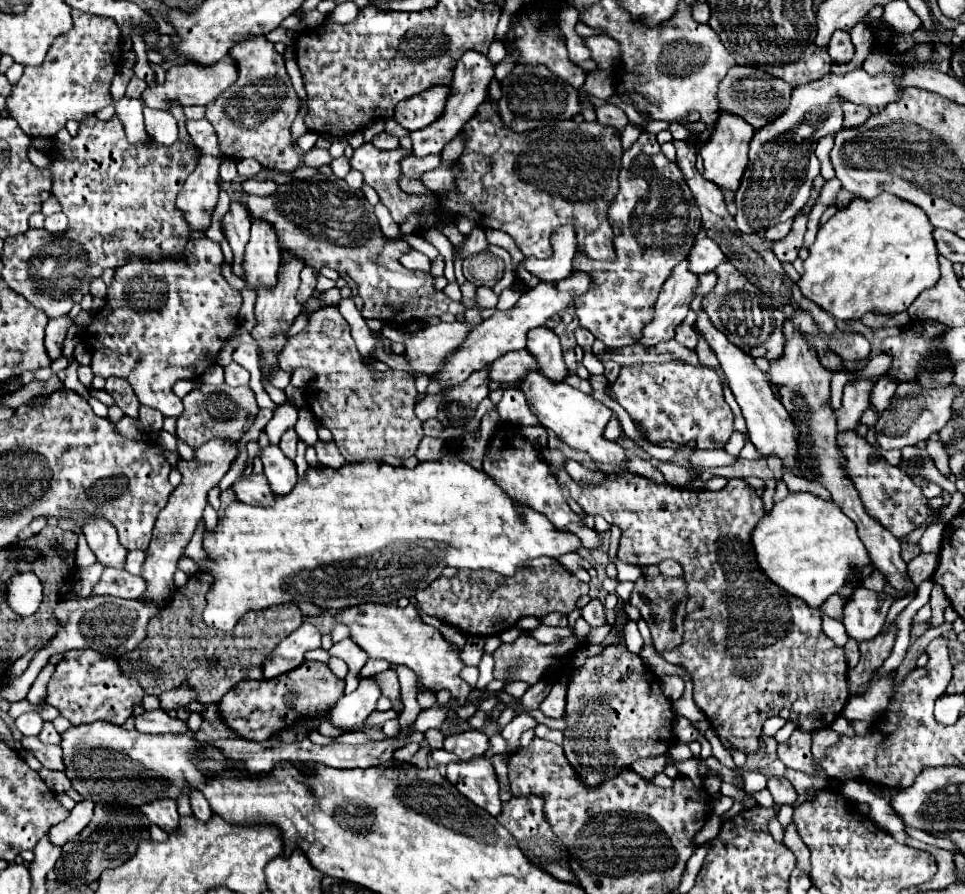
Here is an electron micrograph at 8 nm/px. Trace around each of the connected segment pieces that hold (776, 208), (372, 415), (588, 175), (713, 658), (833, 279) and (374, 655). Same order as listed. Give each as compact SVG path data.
M853 69L843 75L827 73L825 77L799 85L793 91L787 111L757 131L751 139L749 165L735 195L737 227L741 233L757 233L771 225L795 217L809 199L813 179L819 175L819 159L815 157L815 141L827 133L837 133L843 123L841 103L851 101L863 107L885 107L901 99L903 87L895 81L903 77L903 69L869 75L865 69Z
M323 307L317 313L313 313L309 317L307 327L301 333L287 339L287 347L283 347L283 359L279 359L279 363L283 363L283 367L287 369L309 367L317 373L317 379L321 379L321 391L317 397L321 401L321 409L327 409L327 429L333 433L333 441L337 443L347 463L383 461L389 455L407 459L415 455L419 441L423 439L423 425L413 411L417 397L415 379L411 379L411 375L407 375L405 371L389 369L381 373L365 365L351 337L351 327L341 317L337 307Z
M485 101L477 107L473 119L469 119L463 127L465 149L459 157L461 173L455 177L453 193L423 193L423 195L407 195L399 189L397 179L401 175L401 159L411 155L411 151L397 147L393 151L379 151L371 143L365 143L355 149L353 159L349 161L353 169L363 173L365 185L373 187L381 199L381 203L389 209L393 221L403 225L411 213L451 213L455 217L469 217L481 229L497 229L513 237L517 247L525 257L543 259L551 255L549 235L555 227L563 223L575 223L579 231L579 253L589 255L591 259L607 261L615 259L615 251L611 247L611 223L607 223L607 203L615 197L617 191L617 175L619 175L619 159L623 155L619 133L607 131L607 127L599 127L599 123L583 121L573 131L559 131L553 127L543 127L539 131L515 133L509 129L499 113L497 101Z
M551 463L549 469L559 483L567 485L571 497L587 515L601 515L605 521L621 529L617 555L623 561L647 567L661 563L663 559L675 559L683 567L683 579L687 583L683 645L677 651L663 653L663 659L679 663L691 673L693 701L707 715L725 749L735 747L743 753L757 753L763 737L763 723L773 715L793 721L803 733L833 725L849 699L845 653L823 633L817 611L811 611L803 601L785 595L785 591L775 587L775 583L763 579L763 573L755 563L751 531L765 515L765 509L753 487L745 485L743 479L729 479L729 483L717 493L707 489L691 491L669 483L655 483L625 469L607 473L607 479L597 487L583 487L573 481L565 469L553 467Z
M879 195L871 201L855 199L847 209L837 211L825 225L819 227L815 243L809 247L809 257L803 267L805 273L797 281L803 297L811 299L823 311L837 319L853 321L865 313L901 313L905 311L921 291L933 287L939 281L939 253L933 239L933 227L919 211L919 207L895 199L895 195Z
M361 603L361 605L337 611L335 619L349 627L351 639L371 659L385 659L393 665L405 665L417 673L417 677L425 689L435 692L447 689L451 696L458 700L459 707L466 705L471 687L459 677L459 671L463 669L459 651L455 649L455 645L445 641L443 635L433 625L423 623L413 605L401 609L395 605Z

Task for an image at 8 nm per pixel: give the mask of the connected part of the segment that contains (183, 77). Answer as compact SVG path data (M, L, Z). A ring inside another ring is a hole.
M229 55L223 57L219 63L213 63L211 67L191 67L191 63L183 63L183 65L175 65L171 69L167 69L165 83L149 85L141 93L141 99L149 109L161 109L161 111L167 111L171 101L175 101L183 107L185 105L207 105L207 103L215 101L221 91L231 87L231 83L235 83L235 79L237 79L237 67Z

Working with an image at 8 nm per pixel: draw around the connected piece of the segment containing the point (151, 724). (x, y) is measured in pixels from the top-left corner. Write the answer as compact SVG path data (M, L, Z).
M149 711L135 715L135 729L139 733L189 733L185 721L171 717L165 711Z

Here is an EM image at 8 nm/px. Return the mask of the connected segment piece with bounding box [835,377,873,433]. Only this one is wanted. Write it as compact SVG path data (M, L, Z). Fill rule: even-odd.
M869 377L857 379L857 381L845 385L843 405L835 411L837 431L839 433L855 429L859 425L859 419L861 419L863 411L869 407L869 391L871 391L871 387L873 387L873 383L871 383Z

